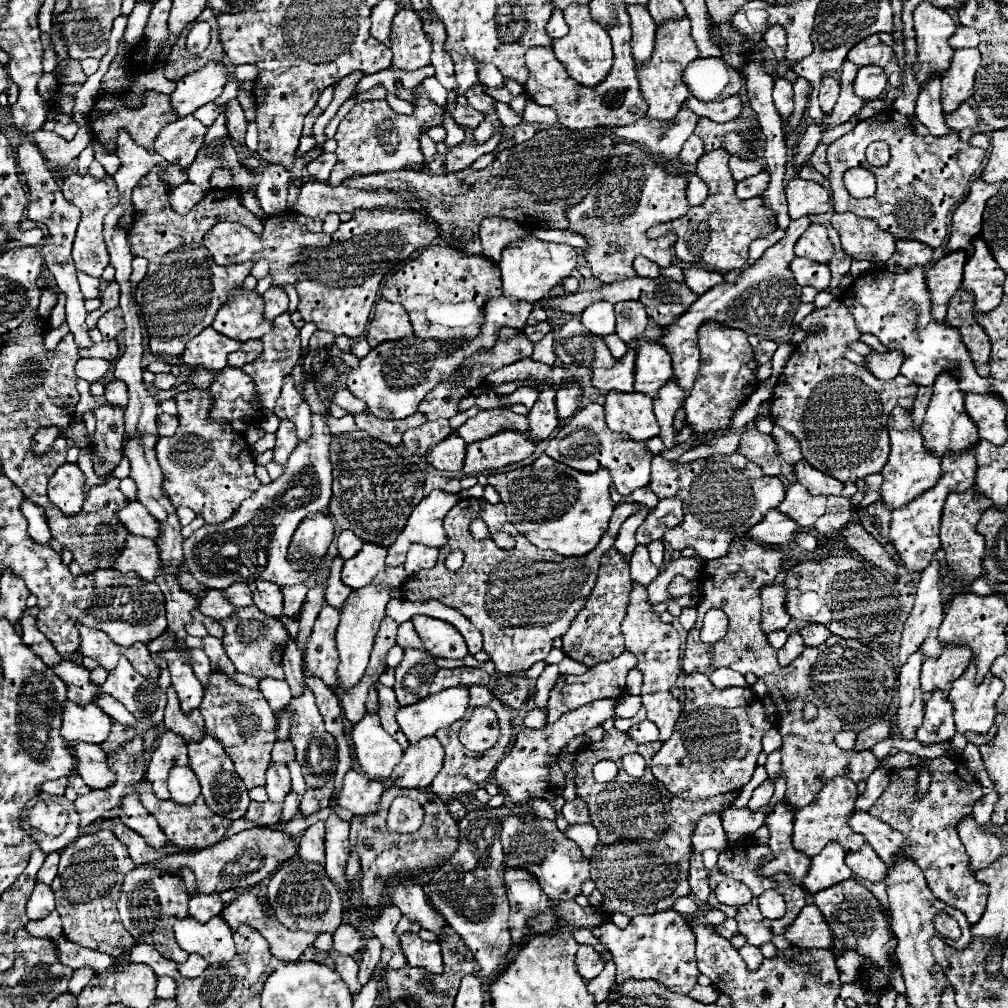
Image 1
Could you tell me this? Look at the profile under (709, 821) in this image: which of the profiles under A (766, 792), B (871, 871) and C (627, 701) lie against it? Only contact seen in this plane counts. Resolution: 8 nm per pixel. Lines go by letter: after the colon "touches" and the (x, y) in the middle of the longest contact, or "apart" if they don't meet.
A: apart
B: apart
C: apart

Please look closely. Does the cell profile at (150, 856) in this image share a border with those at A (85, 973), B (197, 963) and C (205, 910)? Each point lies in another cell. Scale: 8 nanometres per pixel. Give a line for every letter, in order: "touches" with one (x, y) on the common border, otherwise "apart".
A: apart
B: apart
C: apart

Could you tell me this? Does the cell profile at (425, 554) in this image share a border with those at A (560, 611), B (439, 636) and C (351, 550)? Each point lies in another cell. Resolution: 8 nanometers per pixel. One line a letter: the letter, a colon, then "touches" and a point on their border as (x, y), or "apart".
A: touches (427, 568)
B: apart
C: apart

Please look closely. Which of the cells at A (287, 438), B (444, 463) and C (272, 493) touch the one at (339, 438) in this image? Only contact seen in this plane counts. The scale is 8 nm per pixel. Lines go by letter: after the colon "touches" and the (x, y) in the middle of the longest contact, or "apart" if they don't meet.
A: apart
B: touches (428, 464)
C: touches (330, 461)

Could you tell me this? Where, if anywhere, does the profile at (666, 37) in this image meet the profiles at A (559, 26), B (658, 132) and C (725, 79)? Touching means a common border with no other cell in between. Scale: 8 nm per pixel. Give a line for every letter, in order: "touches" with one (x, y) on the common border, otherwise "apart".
A: apart
B: touches (665, 120)
C: touches (683, 78)

